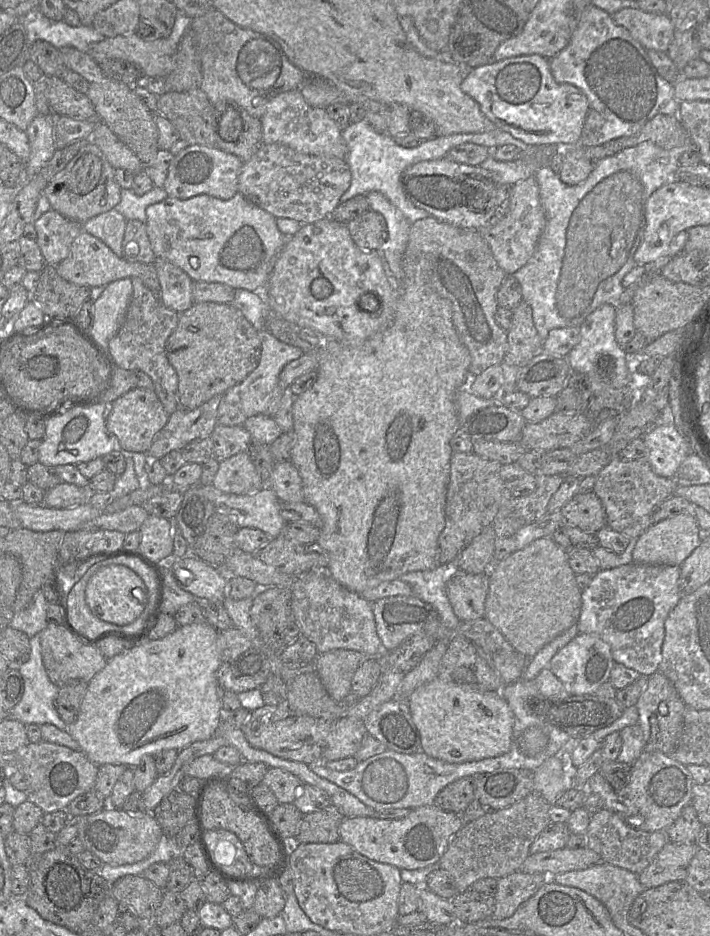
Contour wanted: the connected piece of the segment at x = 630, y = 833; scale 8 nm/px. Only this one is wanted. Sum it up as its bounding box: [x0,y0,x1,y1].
[586,807,668,874]

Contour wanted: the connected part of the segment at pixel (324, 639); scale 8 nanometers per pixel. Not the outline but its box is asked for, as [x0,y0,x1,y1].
[289,569,383,658]

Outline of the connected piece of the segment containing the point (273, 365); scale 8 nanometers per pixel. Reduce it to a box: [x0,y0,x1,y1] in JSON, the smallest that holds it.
[217,329,304,426]

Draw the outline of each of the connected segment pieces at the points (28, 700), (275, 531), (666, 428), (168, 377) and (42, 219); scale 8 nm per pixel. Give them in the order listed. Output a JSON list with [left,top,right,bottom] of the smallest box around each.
[[10,633,67,730],[200,485,287,539],[643,422,690,478],[108,278,180,414],[33,209,82,266]]

